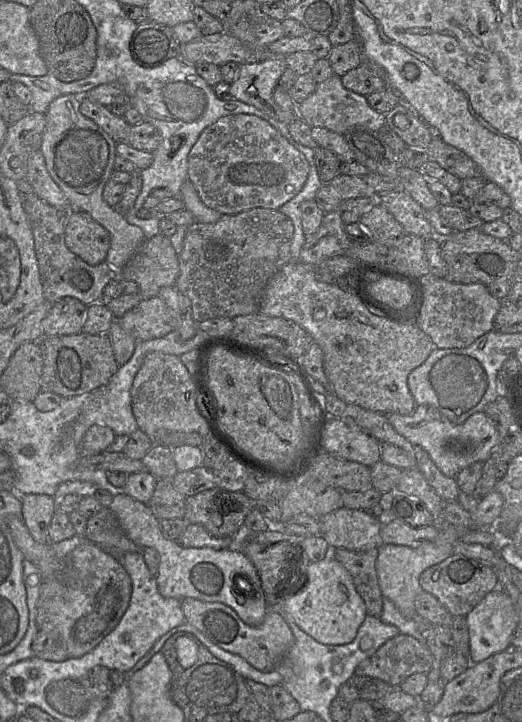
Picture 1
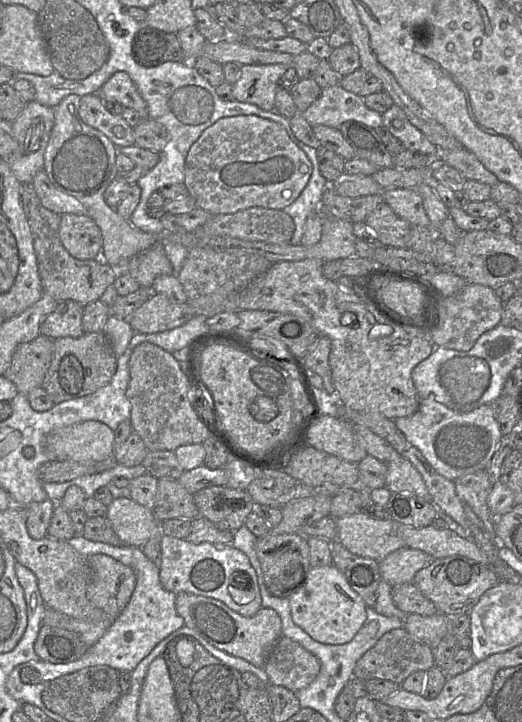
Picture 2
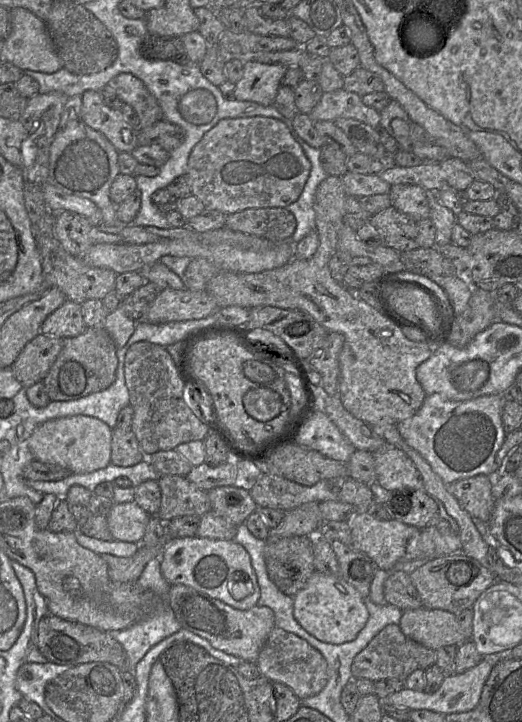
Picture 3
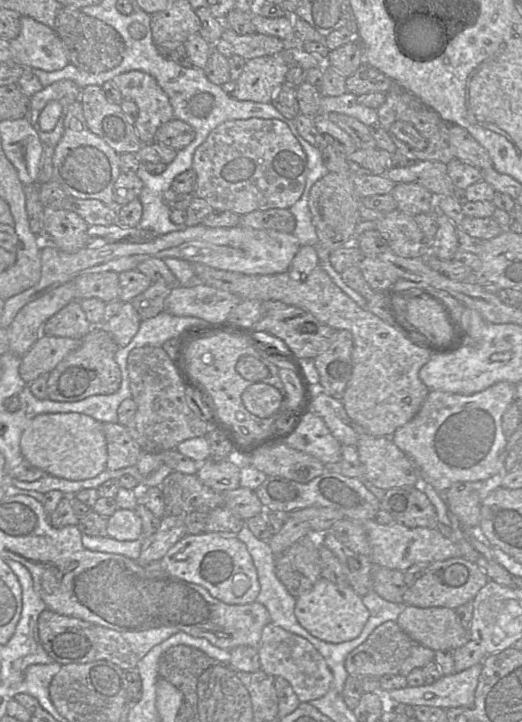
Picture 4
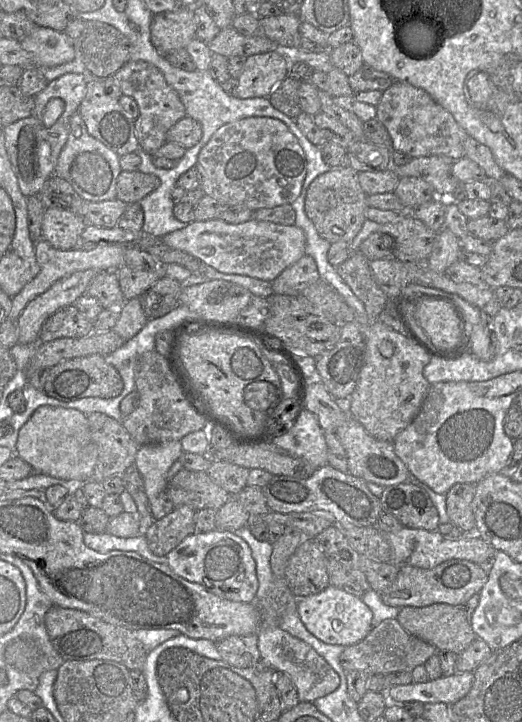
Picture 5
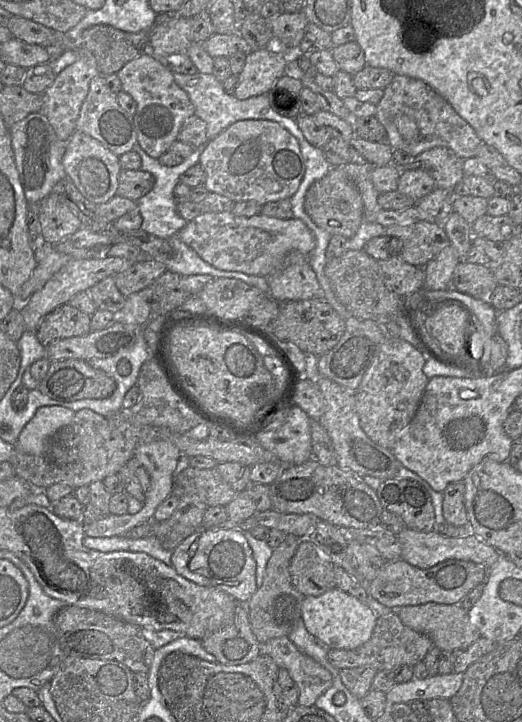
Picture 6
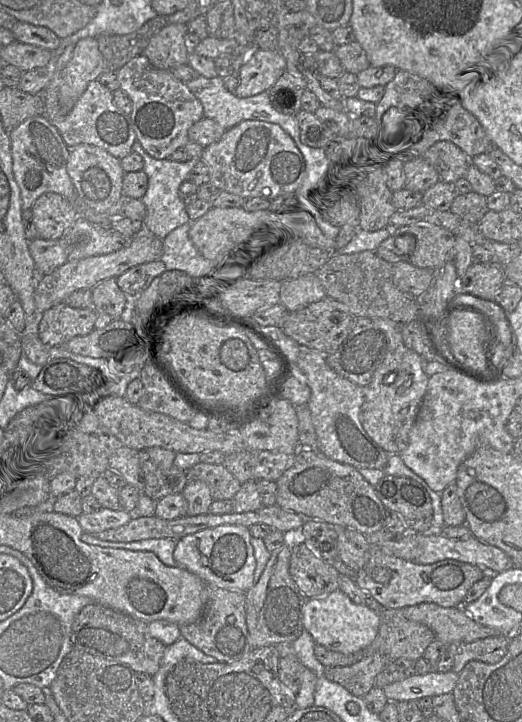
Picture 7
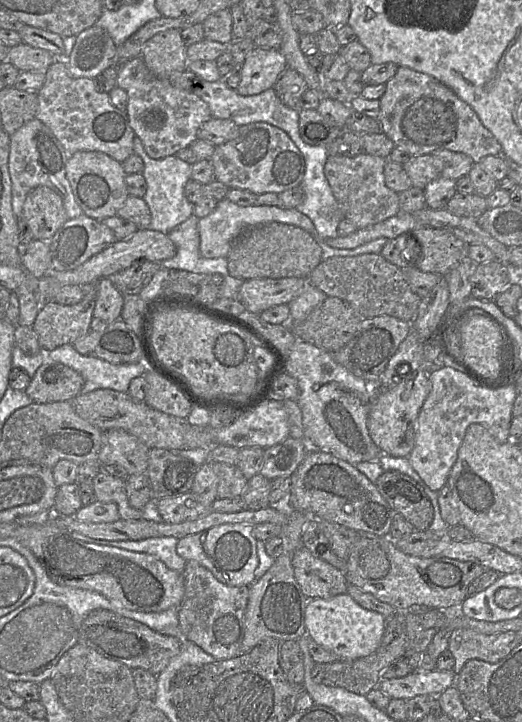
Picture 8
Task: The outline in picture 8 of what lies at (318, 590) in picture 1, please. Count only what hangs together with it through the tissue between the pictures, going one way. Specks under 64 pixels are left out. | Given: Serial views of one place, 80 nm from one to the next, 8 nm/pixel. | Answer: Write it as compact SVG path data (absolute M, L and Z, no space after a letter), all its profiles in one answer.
M348 593L331 598L309 599L305 607L305 627L310 638L334 653L339 660L354 660L372 654L383 638L386 618L361 607Z

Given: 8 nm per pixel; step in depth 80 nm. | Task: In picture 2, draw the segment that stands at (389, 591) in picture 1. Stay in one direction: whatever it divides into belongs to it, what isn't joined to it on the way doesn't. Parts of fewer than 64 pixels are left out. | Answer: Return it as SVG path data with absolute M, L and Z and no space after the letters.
M409 547L400 548L379 563L381 578L392 587L411 583L415 574L433 560L432 556L420 550Z

